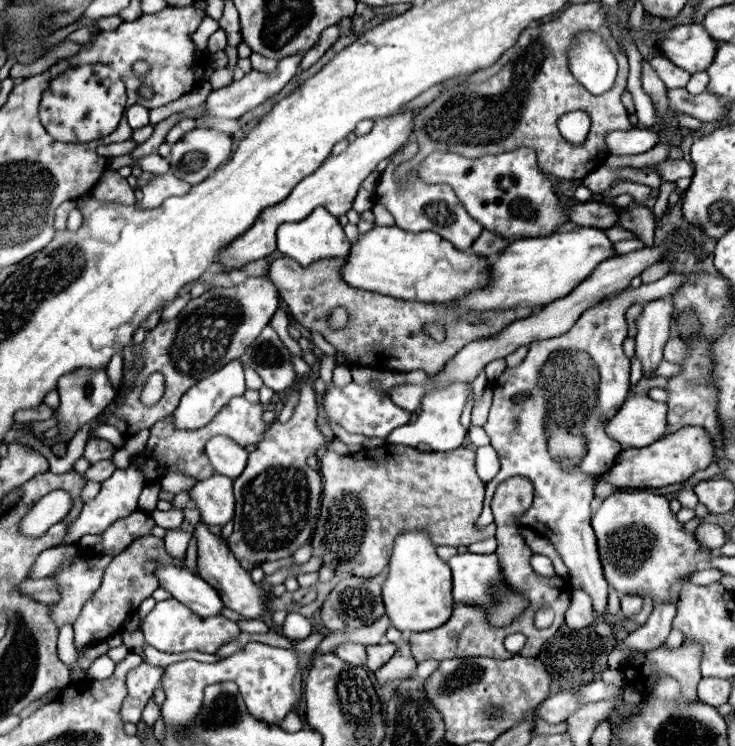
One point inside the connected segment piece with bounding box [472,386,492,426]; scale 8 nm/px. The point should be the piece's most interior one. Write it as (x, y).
(480, 413)

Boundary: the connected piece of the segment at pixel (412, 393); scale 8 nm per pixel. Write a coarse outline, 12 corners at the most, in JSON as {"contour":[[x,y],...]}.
{"contour":[[400,384],[390,400],[414,414],[430,386]]}

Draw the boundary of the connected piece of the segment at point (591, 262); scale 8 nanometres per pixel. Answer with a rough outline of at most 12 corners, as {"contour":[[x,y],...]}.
{"contour":[[602,228],[518,238],[460,312],[546,306],[614,256]]}

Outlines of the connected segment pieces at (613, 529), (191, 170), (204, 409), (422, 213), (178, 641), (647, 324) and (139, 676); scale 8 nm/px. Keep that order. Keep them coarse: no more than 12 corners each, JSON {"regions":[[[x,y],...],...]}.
{"regions":[[[616,490],[592,516],[620,594],[674,602],[712,558],[668,498]],[[194,128],[172,146],[176,178],[198,184],[232,152],[232,136]],[[240,360],[206,376],[182,396],[178,430],[206,426],[246,390]],[[394,168],[376,186],[406,232],[432,230],[468,250],[478,224],[446,184],[416,172],[396,192]],[[176,598],[144,618],[146,644],[162,652],[214,654],[236,622],[204,620]],[[652,300],[638,318],[636,356],[656,376],[674,306]],[[142,662],[128,672],[128,696],[120,710],[136,724],[160,684],[162,666]]]}

